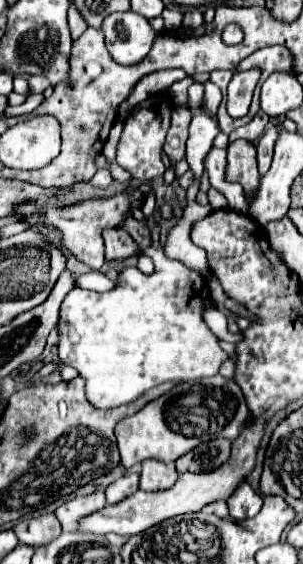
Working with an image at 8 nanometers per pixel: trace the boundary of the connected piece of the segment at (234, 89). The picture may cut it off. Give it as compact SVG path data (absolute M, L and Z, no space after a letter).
M259 68L237 72L227 90L227 112L231 118L243 118L249 112L253 90L259 82Z

